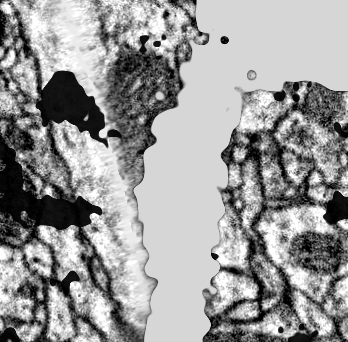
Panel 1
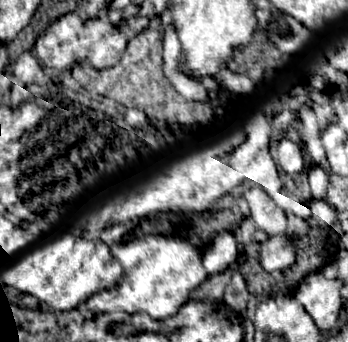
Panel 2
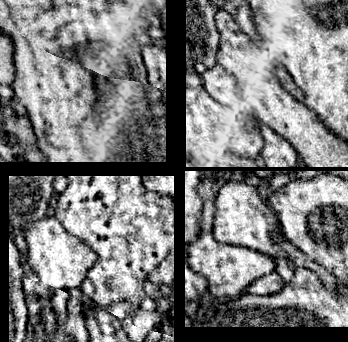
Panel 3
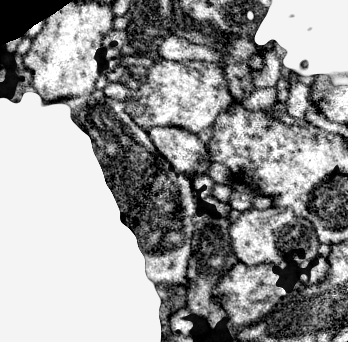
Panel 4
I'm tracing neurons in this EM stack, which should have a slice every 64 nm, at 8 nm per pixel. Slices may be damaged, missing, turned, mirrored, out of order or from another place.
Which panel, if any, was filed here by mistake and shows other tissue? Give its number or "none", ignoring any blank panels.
2

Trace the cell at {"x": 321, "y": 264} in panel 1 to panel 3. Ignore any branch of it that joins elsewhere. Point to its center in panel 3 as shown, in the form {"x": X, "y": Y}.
{"x": 340, "y": 222}

